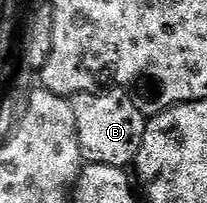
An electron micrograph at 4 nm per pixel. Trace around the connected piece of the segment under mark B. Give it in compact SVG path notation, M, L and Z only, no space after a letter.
M98 88L88 94L75 94L69 99L71 112L75 112L75 128L79 132L82 159L88 165L107 164L129 168L136 163L143 144L147 114L133 103L132 93L121 88Z

